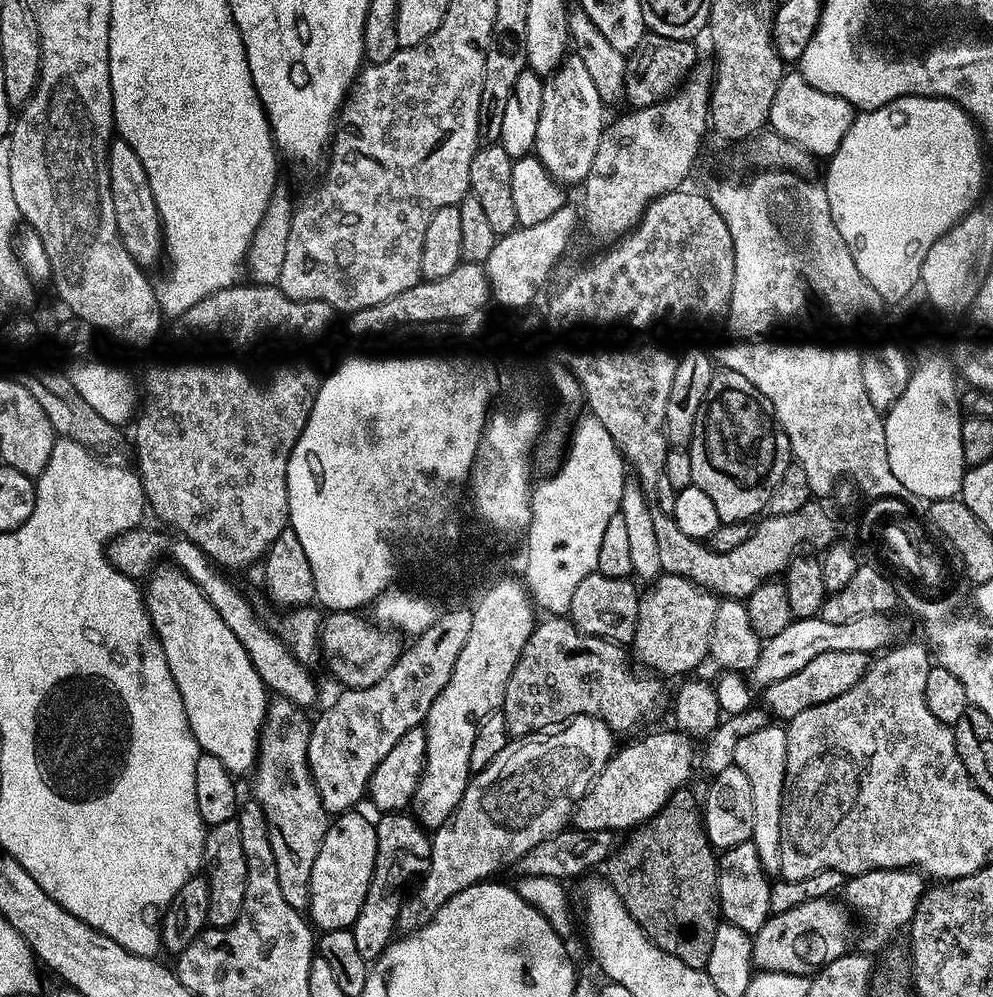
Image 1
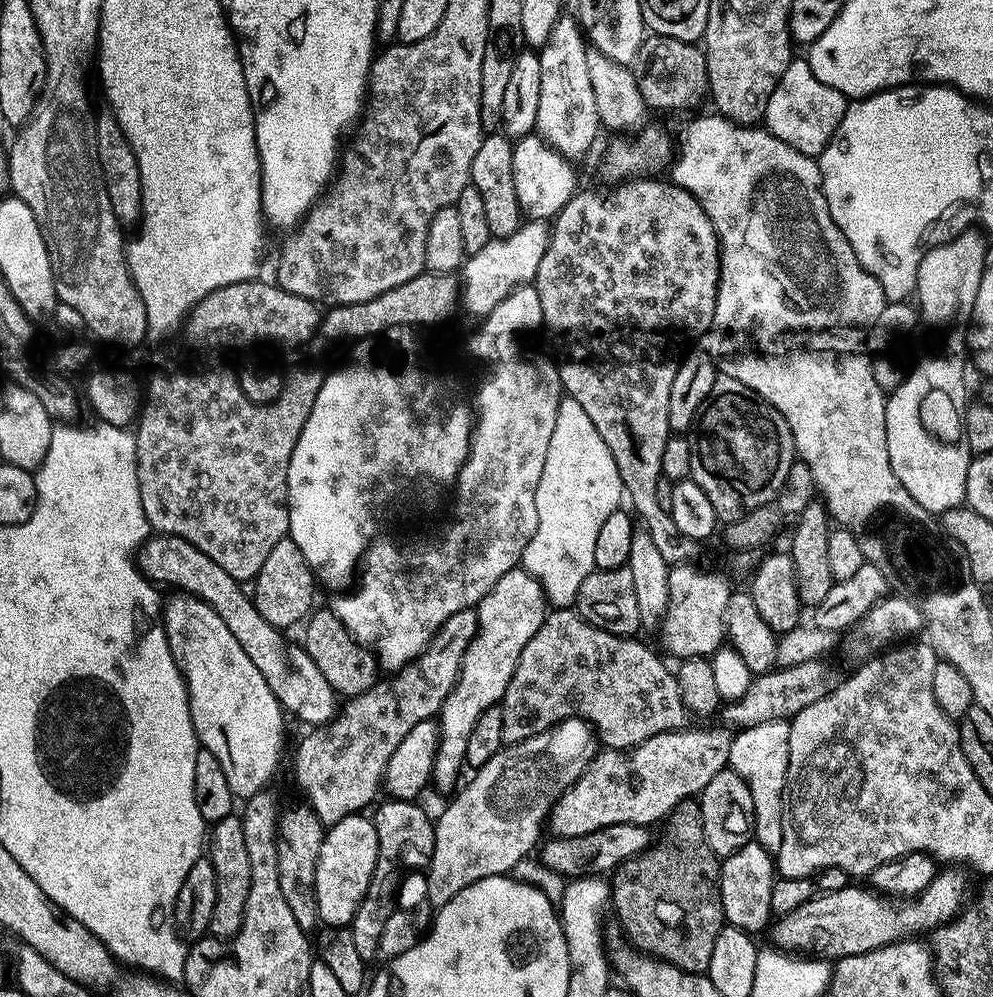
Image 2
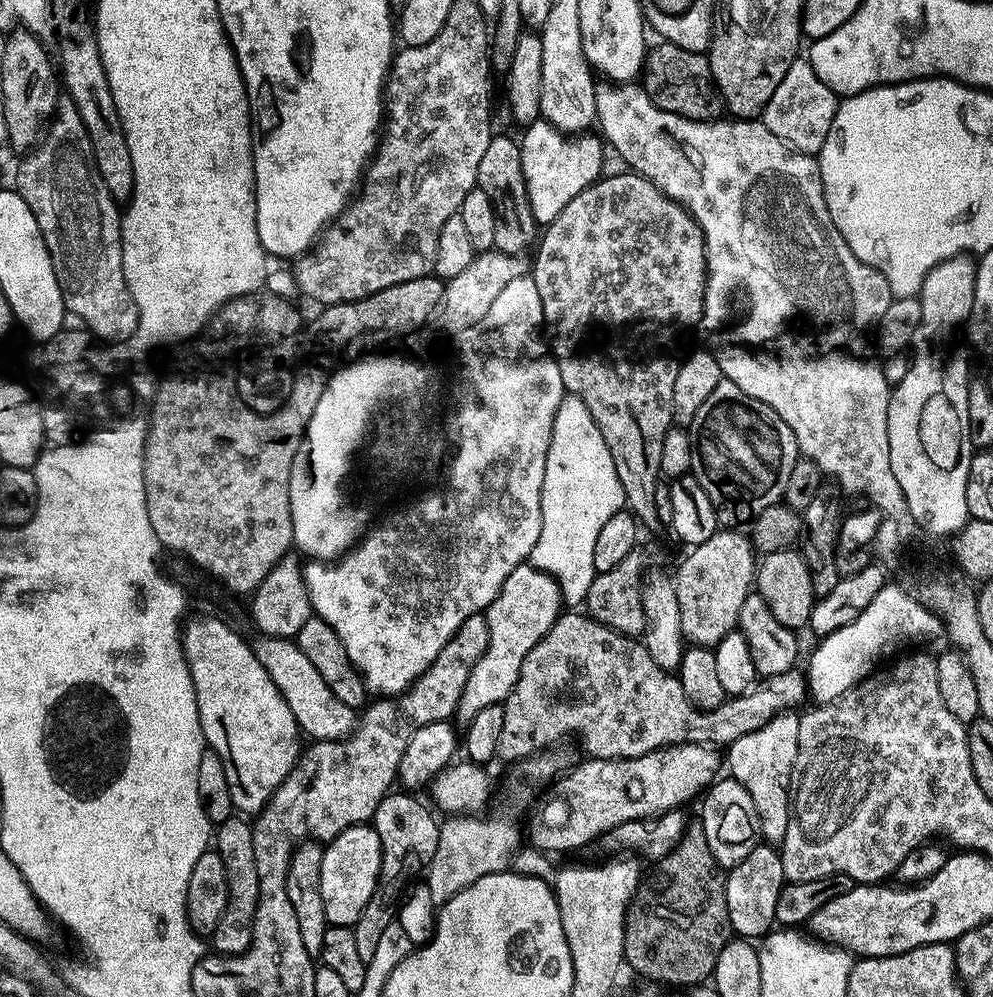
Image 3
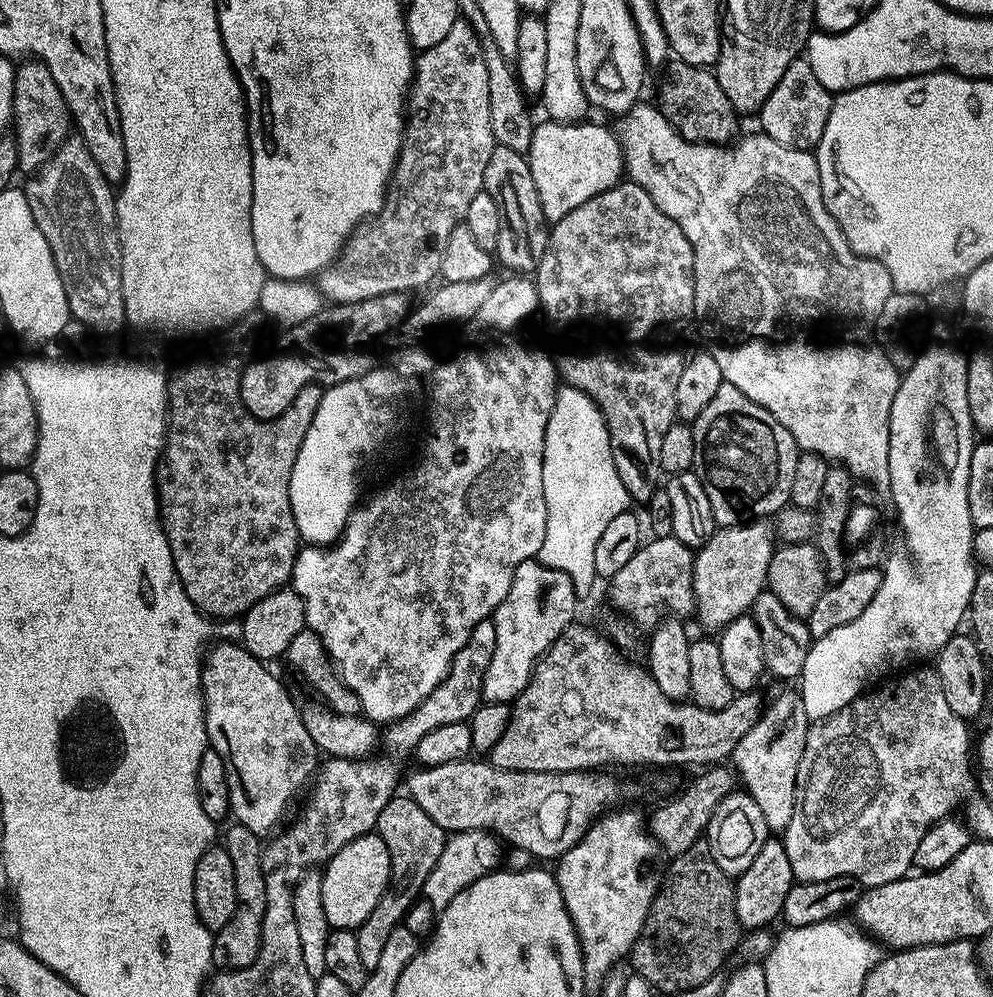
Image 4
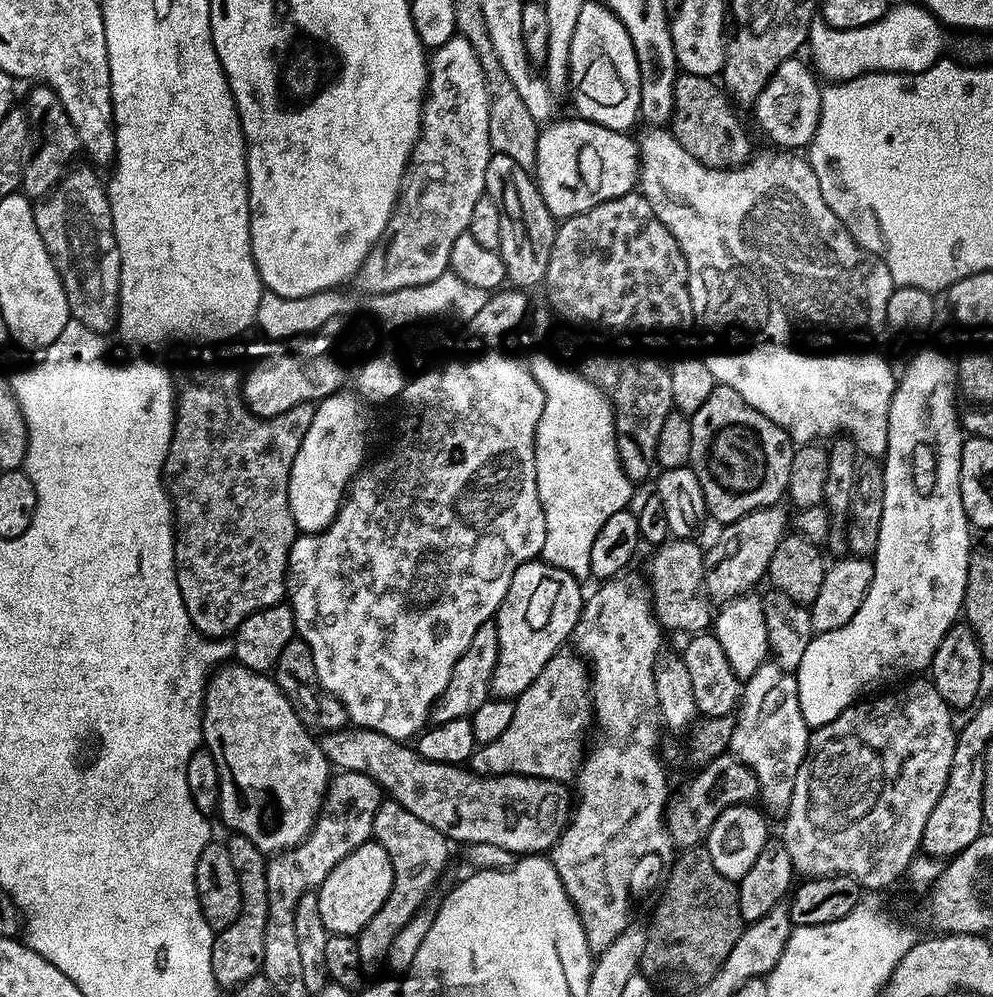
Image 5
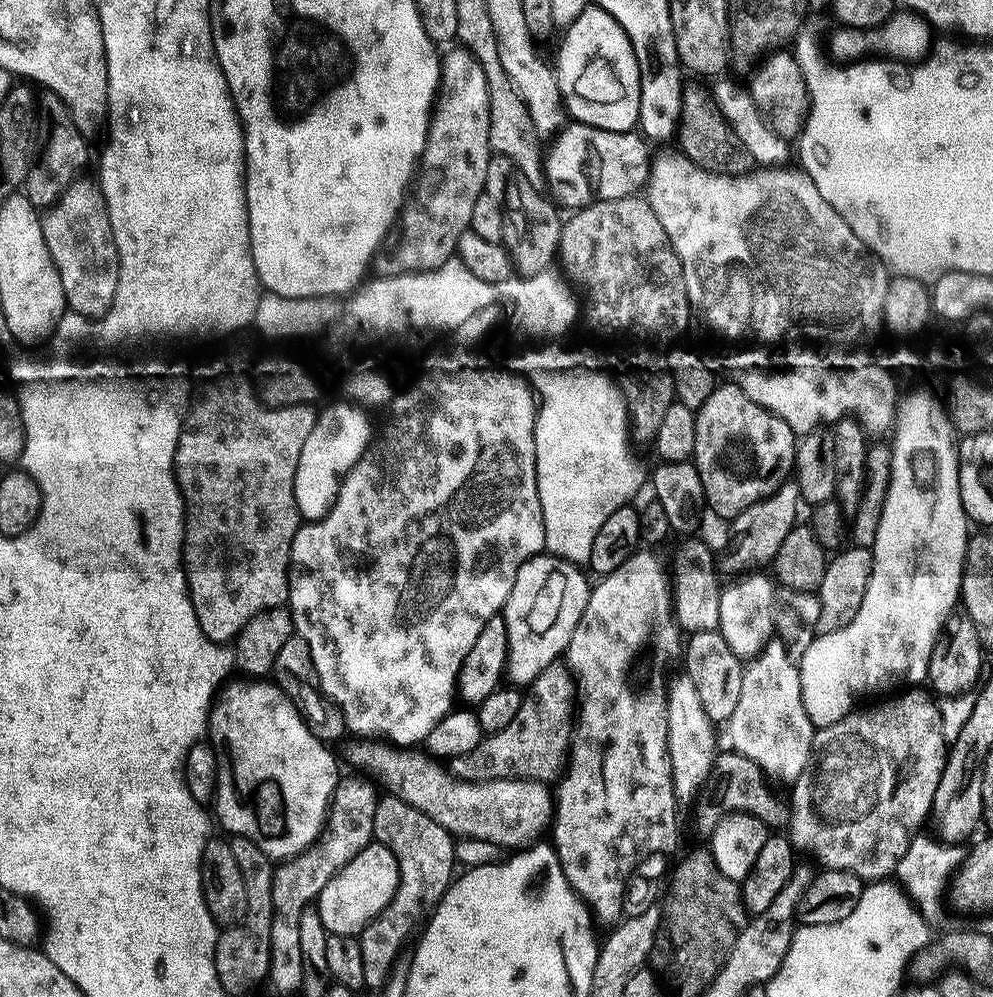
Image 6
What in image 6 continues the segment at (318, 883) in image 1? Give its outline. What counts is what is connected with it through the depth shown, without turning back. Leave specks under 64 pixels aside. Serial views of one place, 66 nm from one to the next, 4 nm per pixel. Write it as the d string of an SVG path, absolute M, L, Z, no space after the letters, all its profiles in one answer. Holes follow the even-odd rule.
M373 842L367 844L358 854L354 854L354 858L350 858L350 862L346 862L346 866L334 878L330 878L330 882L326 884L315 901L314 907L316 913L322 918L322 926L331 935L359 937L366 925L394 898L399 885L400 871L394 854L386 845Z

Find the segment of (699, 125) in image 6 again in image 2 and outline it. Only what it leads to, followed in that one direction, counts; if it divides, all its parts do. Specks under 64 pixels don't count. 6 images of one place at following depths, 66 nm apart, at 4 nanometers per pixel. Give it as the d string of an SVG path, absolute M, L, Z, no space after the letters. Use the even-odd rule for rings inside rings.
M655 34L645 35L634 61L636 85L645 105L652 108L696 108L709 95L708 71L703 47L699 43L687 44L678 38L666 38Z

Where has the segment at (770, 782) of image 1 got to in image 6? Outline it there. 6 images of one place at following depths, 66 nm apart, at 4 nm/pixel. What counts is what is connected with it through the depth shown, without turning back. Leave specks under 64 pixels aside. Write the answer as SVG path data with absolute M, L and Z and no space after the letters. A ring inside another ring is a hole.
M779 638L769 640L764 649L747 661L742 678L738 710L730 721L735 751L751 760L769 777L795 782L805 775L812 759L814 729L802 702L800 669L788 647Z

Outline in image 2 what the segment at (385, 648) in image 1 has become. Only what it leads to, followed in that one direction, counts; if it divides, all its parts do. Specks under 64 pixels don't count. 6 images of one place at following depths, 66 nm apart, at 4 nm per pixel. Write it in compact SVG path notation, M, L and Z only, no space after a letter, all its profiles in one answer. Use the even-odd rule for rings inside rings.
M317 607L303 625L302 645L306 654L318 664L333 690L341 697L357 696L372 687L378 679L378 661L371 648L354 639L344 623L333 614L331 607ZM308 624L308 625L307 625ZM377 672L377 673L376 673Z

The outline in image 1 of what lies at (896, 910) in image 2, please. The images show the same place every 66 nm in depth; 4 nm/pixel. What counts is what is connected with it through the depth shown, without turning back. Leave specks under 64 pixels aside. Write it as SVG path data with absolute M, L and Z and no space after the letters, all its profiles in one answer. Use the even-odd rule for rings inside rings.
M836 898L807 900L790 910L772 912L768 921L752 936L753 965L765 972L789 972L795 976L808 976L823 968L825 964L834 962L840 956L845 955L849 951L847 916L849 913L842 907L839 899L836 899L837 901L832 899Z

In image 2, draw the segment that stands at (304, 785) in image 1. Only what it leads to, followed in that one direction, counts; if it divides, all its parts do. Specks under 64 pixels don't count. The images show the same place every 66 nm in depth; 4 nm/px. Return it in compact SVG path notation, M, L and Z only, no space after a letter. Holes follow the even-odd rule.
M301 802L297 808L290 809L285 816L283 813L278 820L278 839L276 841L278 886L282 898L286 898L286 906L290 906L290 910L294 913L294 919L298 921L298 926L305 930L315 929L318 924L316 867L318 866L318 854L322 850L325 831L325 824L304 802Z

